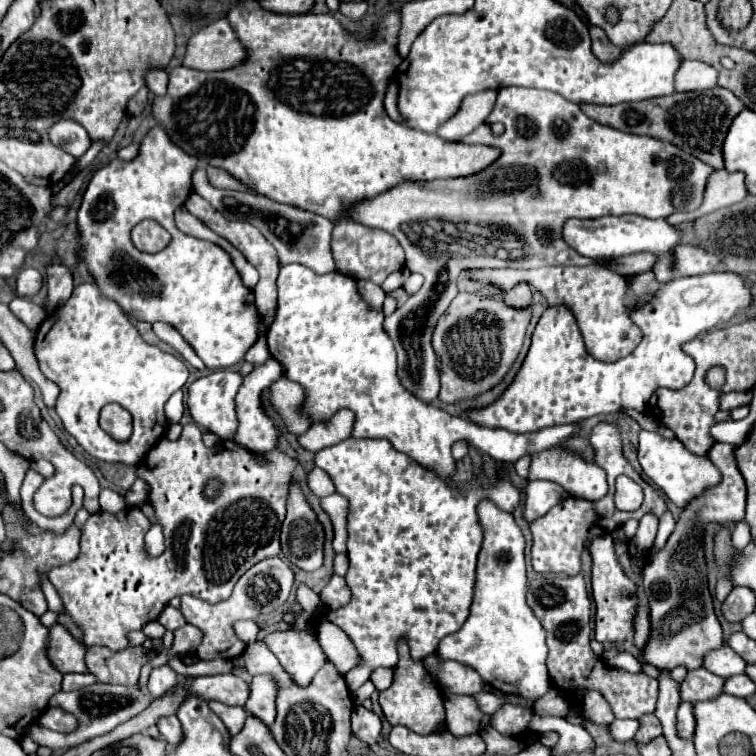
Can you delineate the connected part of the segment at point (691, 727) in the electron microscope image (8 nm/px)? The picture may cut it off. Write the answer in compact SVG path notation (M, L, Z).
M681 703L677 711L677 731L681 737L691 739L695 733L695 715L693 715L693 703Z

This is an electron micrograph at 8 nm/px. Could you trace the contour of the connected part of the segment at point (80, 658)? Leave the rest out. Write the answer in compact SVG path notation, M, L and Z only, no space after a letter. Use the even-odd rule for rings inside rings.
M59 623L53 625L49 633L49 659L53 667L61 673L89 673L85 665L87 647Z

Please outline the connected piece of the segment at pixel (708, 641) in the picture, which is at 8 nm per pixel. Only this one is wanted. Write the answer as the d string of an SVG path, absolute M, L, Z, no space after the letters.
M715 443L713 451L709 451L709 459L713 465L717 465L723 473L723 481L717 489L709 489L709 493L703 493L689 505L689 509L683 509L679 523L675 525L675 531L671 533L667 545L647 563L643 569L643 583L645 593L649 597L649 621L651 621L651 635L645 647L639 651L639 661L657 667L659 671L671 671L679 665L683 665L687 671L699 669L703 665L703 659L709 651L719 649L723 645L723 631L721 625L713 613L713 599L707 589L707 569L705 569L705 557L703 557L703 525L731 521L737 523L745 515L745 479L737 467L735 461L735 445L727 443Z

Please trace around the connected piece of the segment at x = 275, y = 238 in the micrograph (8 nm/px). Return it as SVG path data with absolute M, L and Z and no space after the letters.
M199 167L197 173L193 175L192 183L195 187L195 193L201 195L203 199L207 199L225 217L253 223L265 235L265 239L277 249L281 265L301 263L301 265L313 269L317 275L325 275L325 273L335 269L335 261L331 255L333 225L327 217L313 215L313 213L299 209L299 207L293 207L293 205L281 205L269 197L249 195L249 193L229 191L229 189L217 189L209 183L205 169L205 167Z

